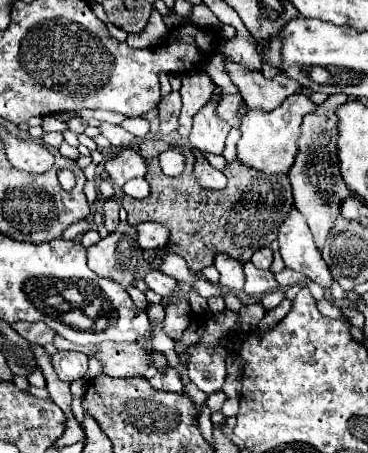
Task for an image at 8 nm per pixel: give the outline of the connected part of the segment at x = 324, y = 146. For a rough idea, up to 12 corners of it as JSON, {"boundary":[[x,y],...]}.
{"boundary":[[330,95],[302,121],[288,171],[318,249],[350,195],[336,157]]}

